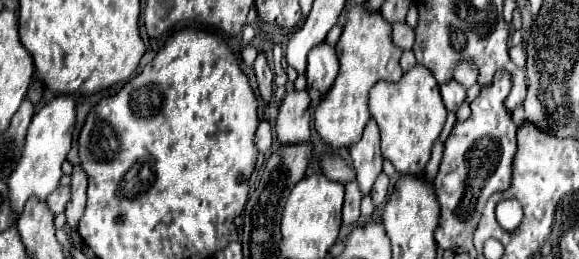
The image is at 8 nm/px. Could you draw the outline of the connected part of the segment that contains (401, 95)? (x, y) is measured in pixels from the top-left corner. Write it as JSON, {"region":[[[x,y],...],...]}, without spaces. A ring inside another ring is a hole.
{"region":[[[415,66],[413,70],[405,72],[403,78],[395,84],[377,82],[369,94],[369,112],[381,130],[383,156],[393,162],[399,174],[423,176],[425,164],[431,158],[431,148],[447,120],[447,110],[441,102],[439,84],[433,78],[431,70]]]}

